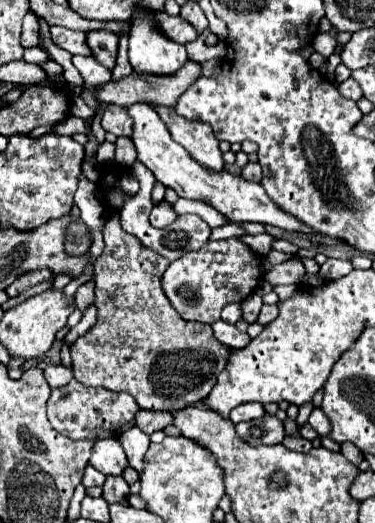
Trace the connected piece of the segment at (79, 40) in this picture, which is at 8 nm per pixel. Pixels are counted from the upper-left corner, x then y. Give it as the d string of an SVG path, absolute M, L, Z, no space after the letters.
M50 26L50 34L52 34L52 42L64 50L68 50L70 54L82 54L88 56L90 50L86 46L86 34L78 32L78 30L68 30L62 26Z

